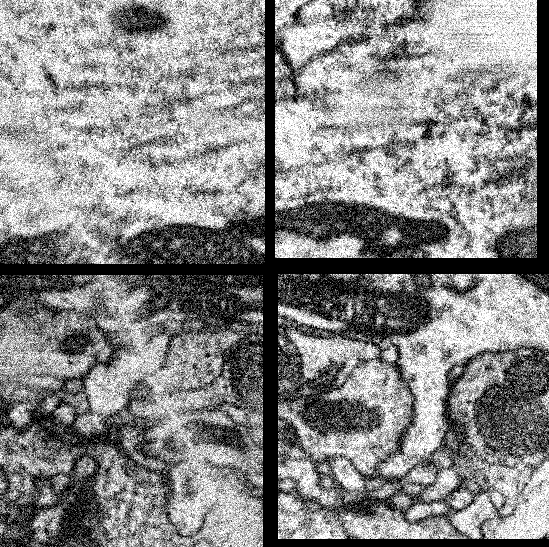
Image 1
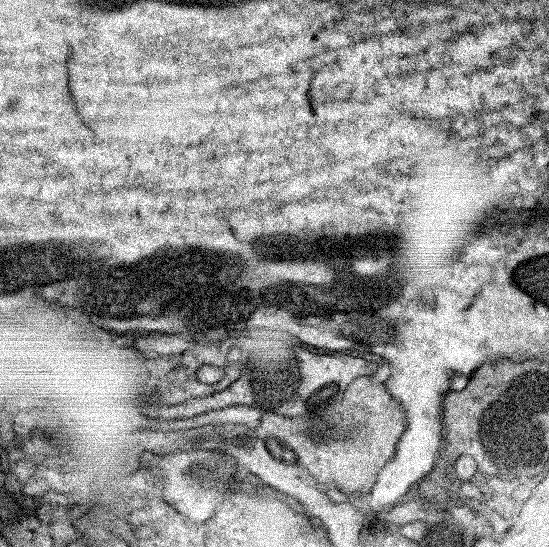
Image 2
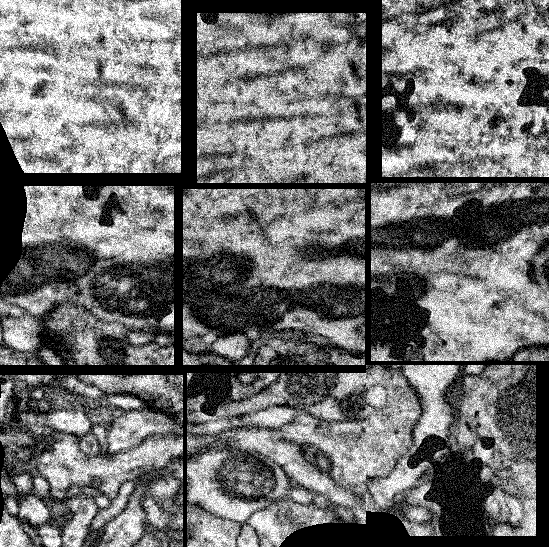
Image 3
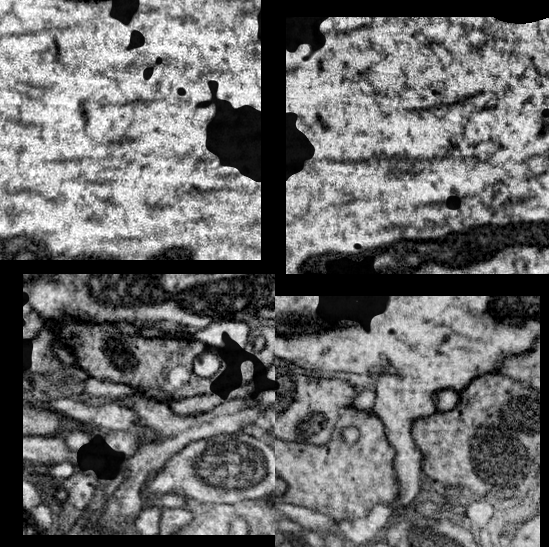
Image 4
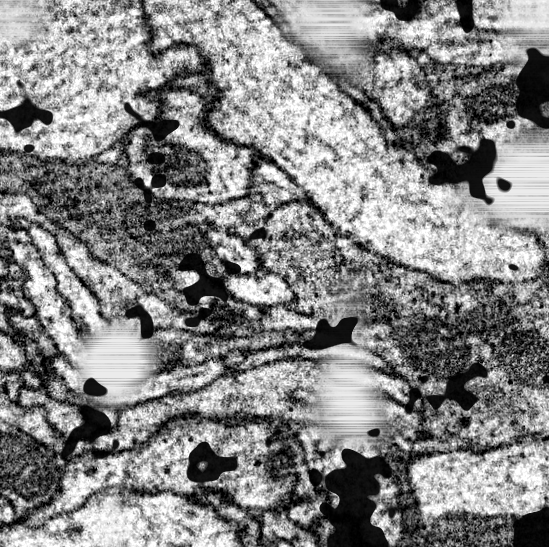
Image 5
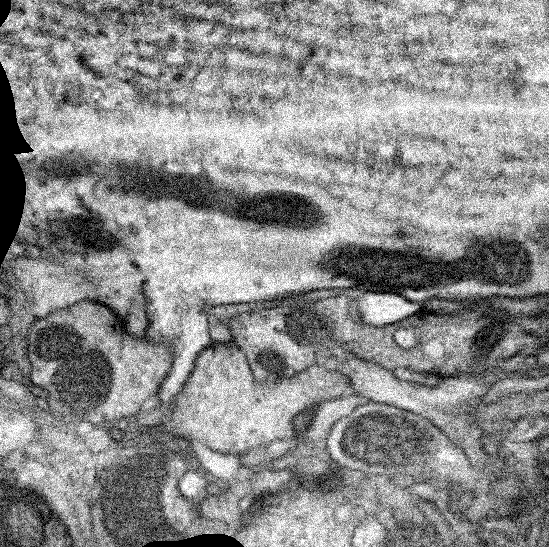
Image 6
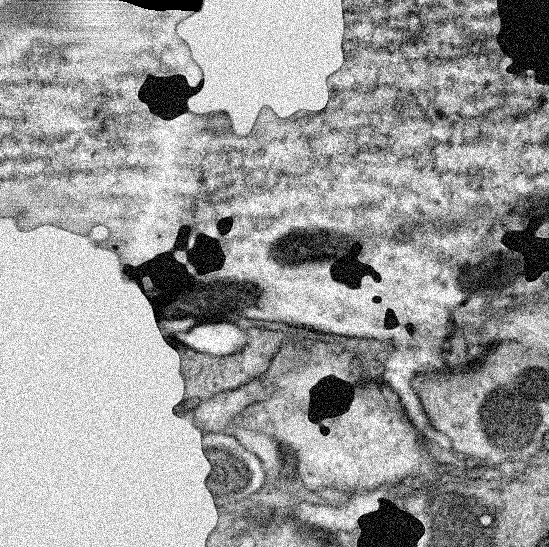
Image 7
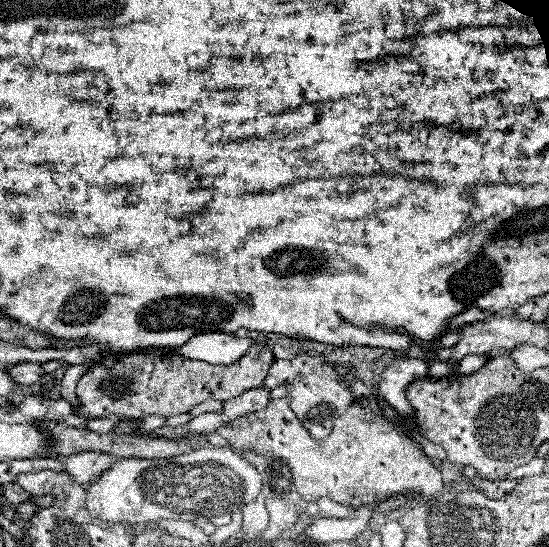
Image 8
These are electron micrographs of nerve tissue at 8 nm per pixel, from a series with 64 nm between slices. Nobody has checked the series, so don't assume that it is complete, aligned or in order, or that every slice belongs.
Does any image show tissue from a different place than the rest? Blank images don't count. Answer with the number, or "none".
5

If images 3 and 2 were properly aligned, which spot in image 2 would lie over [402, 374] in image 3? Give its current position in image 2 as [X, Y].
[384, 390]

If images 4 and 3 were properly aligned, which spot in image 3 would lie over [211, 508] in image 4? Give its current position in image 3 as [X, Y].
[222, 522]

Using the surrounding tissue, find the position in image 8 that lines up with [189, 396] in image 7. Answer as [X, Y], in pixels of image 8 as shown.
[185, 407]

